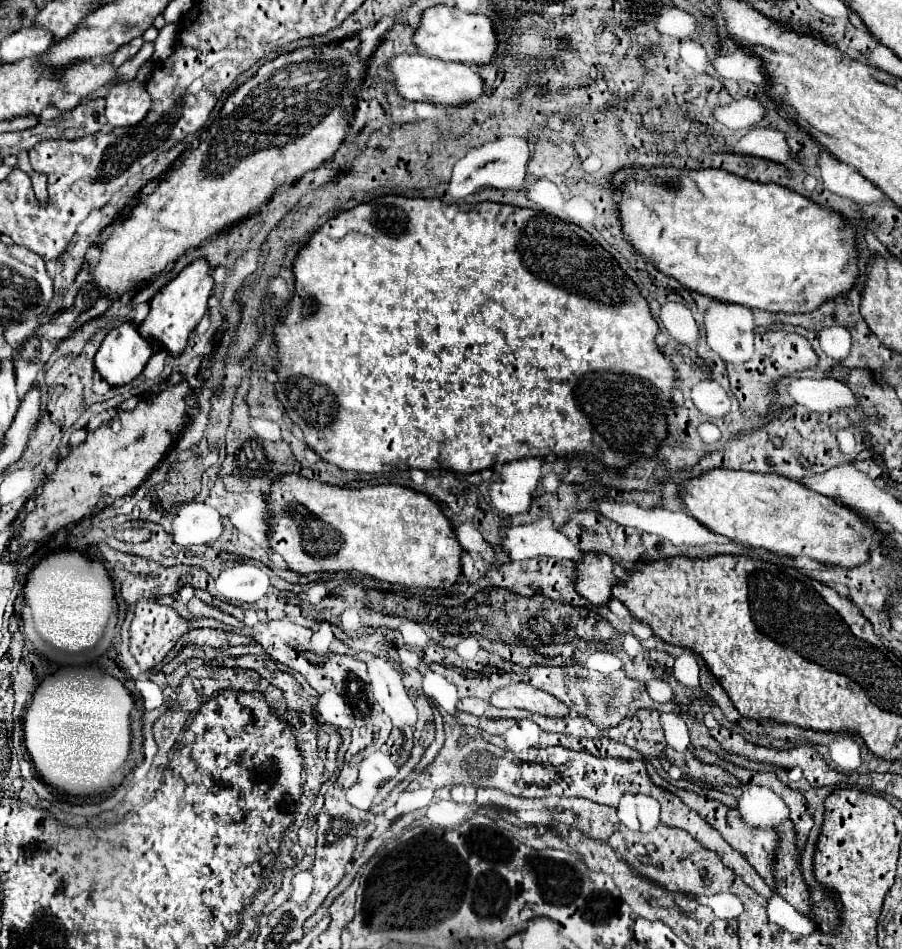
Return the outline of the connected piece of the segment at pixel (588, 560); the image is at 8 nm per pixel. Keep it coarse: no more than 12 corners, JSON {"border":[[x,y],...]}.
{"border":[[583,553],[575,563],[575,591],[593,605],[619,583],[613,561]]}

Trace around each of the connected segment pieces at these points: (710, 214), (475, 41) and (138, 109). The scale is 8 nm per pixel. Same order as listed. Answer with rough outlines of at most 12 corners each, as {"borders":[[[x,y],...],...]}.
{"borders":[[[627,167],[623,239],[725,303],[807,313],[855,229],[775,183]],[[445,5],[421,13],[419,53],[481,65],[497,35],[487,17]],[[137,79],[115,85],[107,95],[111,127],[137,125],[151,107]]]}

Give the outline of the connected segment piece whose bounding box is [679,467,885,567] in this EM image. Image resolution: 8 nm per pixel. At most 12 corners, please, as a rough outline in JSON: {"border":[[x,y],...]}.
{"border":[[781,475],[679,483],[687,513],[747,547],[857,567],[855,511]]}

